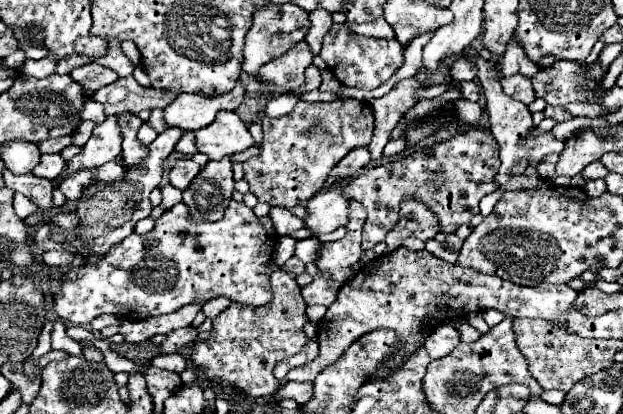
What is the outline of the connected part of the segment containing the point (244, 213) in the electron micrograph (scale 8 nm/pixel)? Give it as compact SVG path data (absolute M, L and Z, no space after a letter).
M232 200L224 212L224 218L218 222L194 222L190 218L190 208L180 202L166 210L148 234L130 234L116 244L116 248L110 248L110 252L106 252L98 264L78 266L66 272L62 288L58 294L54 294L54 308L60 318L76 326L86 326L100 314L114 314L126 320L144 320L150 316L170 314L194 300L210 300L216 296L228 296L232 302L242 302L248 306L262 306L272 300L268 262L272 260L276 242L278 236L272 228L272 220L268 216L258 218L244 202Z

